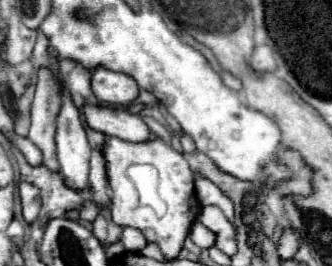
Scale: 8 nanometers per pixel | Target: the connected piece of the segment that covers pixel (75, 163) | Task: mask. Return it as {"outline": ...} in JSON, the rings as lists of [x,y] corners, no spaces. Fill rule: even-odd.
{"outline":[[[62,90],[62,108],[56,118],[56,152],[66,186],[74,190],[88,188],[90,146],[80,110],[70,100],[68,90]]]}

